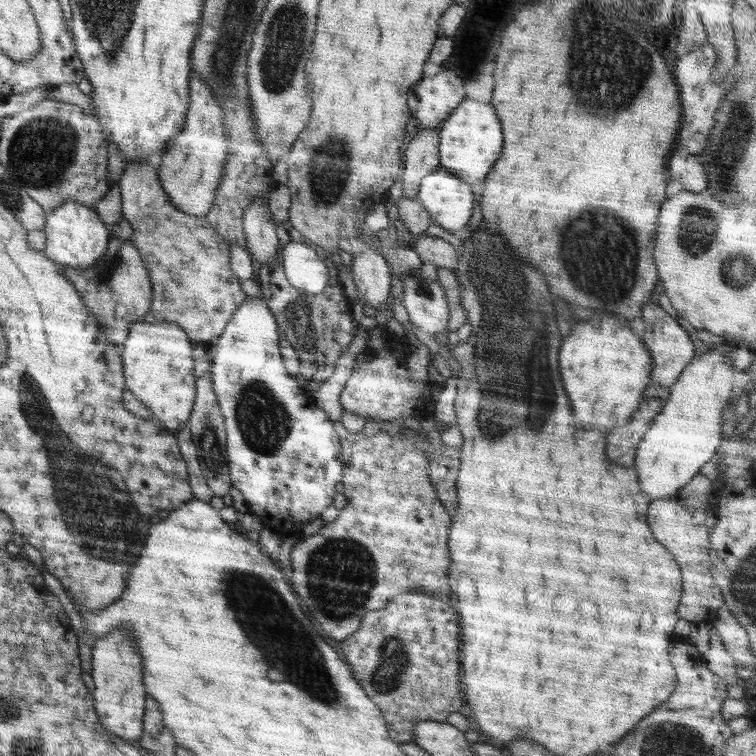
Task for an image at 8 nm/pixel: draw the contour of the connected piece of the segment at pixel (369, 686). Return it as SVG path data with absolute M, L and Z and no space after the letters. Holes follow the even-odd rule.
M410 592L396 596L382 610L366 612L358 630L338 642L337 648L352 668L354 678L382 710L394 742L412 742L414 727L419 722L446 723L449 714L464 706L458 676L458 636L458 614L448 604L438 598L432 600L426 594ZM448 662L454 668L448 668Z

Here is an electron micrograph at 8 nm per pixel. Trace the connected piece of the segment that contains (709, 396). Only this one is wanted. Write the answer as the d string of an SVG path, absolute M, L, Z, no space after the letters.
M728 340L718 341L718 344L707 347L700 356L695 356L682 374L670 386L670 395L665 401L662 411L654 418L654 424L644 434L638 450L636 450L636 472L640 480L642 492L646 492L652 500L677 497L706 463L711 463L711 458L722 442L722 420L724 407L728 403L732 390L732 361L727 355L732 356L734 343Z

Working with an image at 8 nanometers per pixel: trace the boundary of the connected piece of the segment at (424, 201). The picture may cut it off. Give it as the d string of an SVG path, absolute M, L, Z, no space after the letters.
M438 168L424 176L416 198L428 211L433 226L464 232L474 208L471 187L461 177Z

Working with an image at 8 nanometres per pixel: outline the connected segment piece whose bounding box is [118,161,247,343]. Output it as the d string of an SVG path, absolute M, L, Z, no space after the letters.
M140 161L128 163L118 181L124 219L129 220L135 232L133 245L138 249L153 284L153 299L148 318L152 322L174 322L181 326L190 340L208 342L218 338L230 322L231 316L247 297L242 291L239 278L233 274L229 261L229 244L212 228L206 217L186 214L174 204L164 192L157 175L155 163Z

